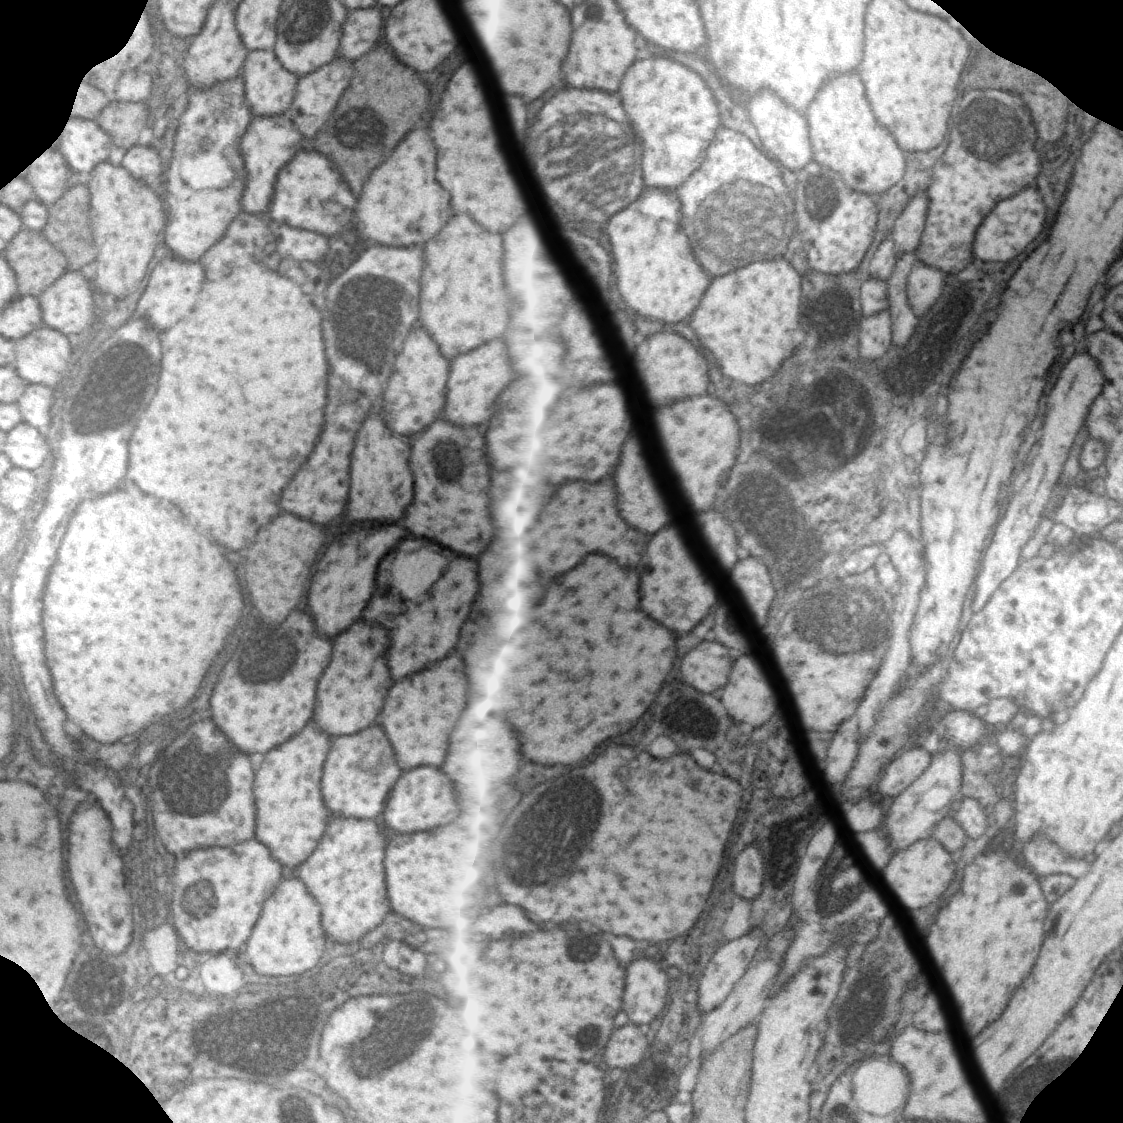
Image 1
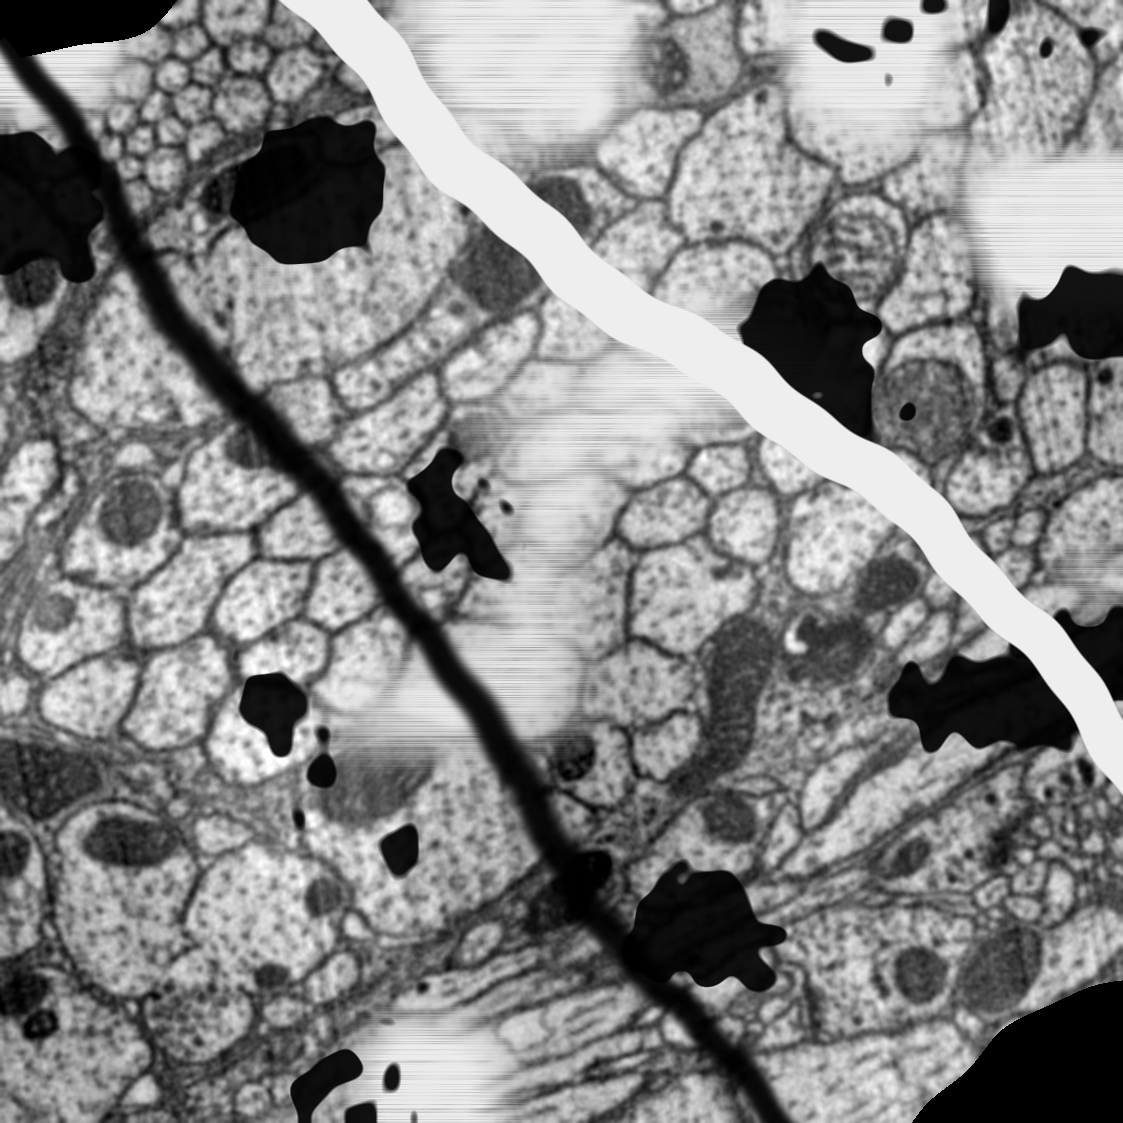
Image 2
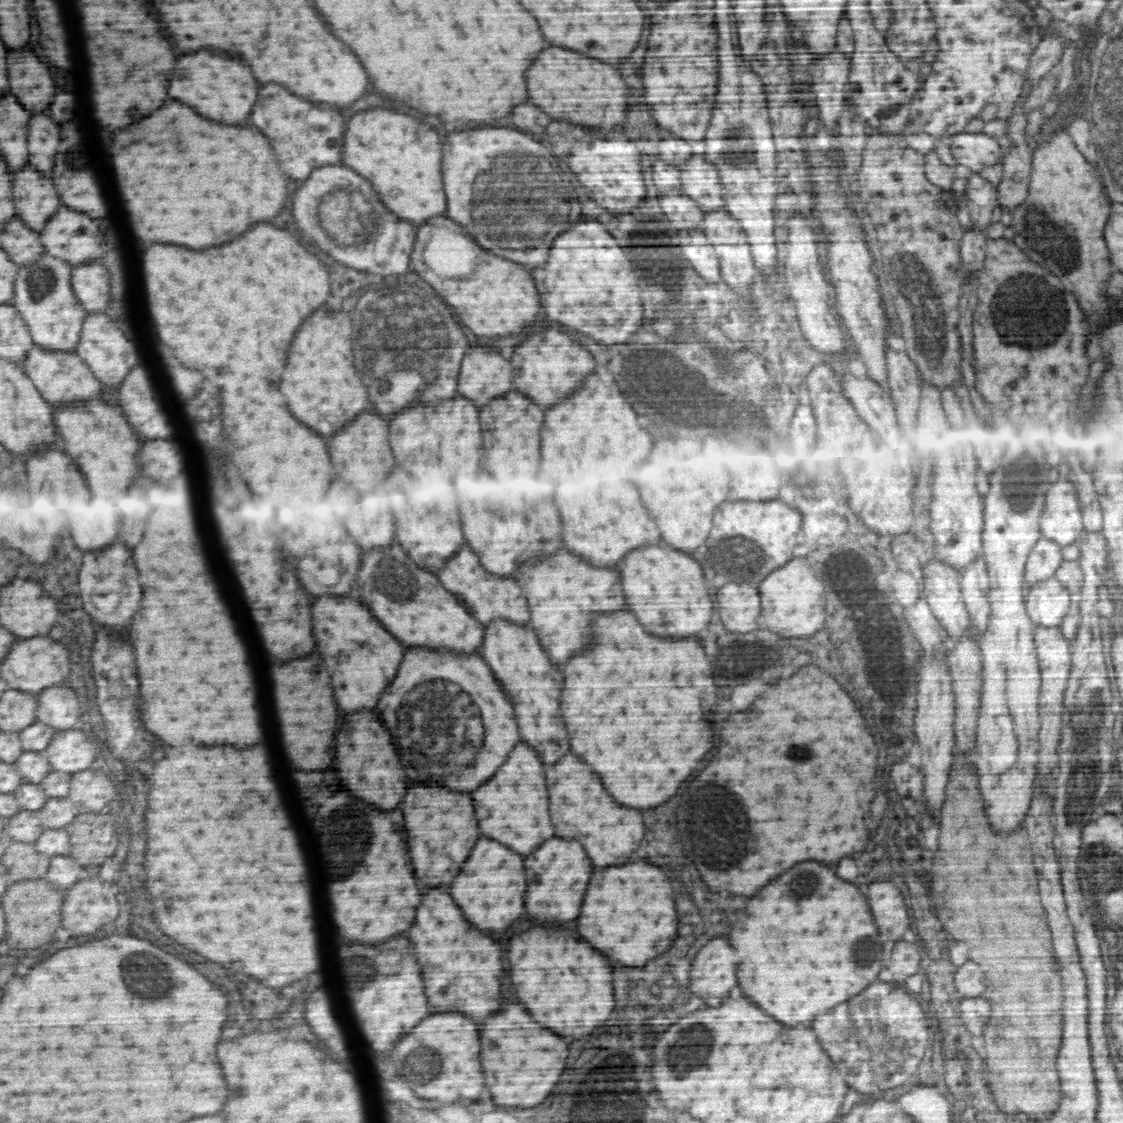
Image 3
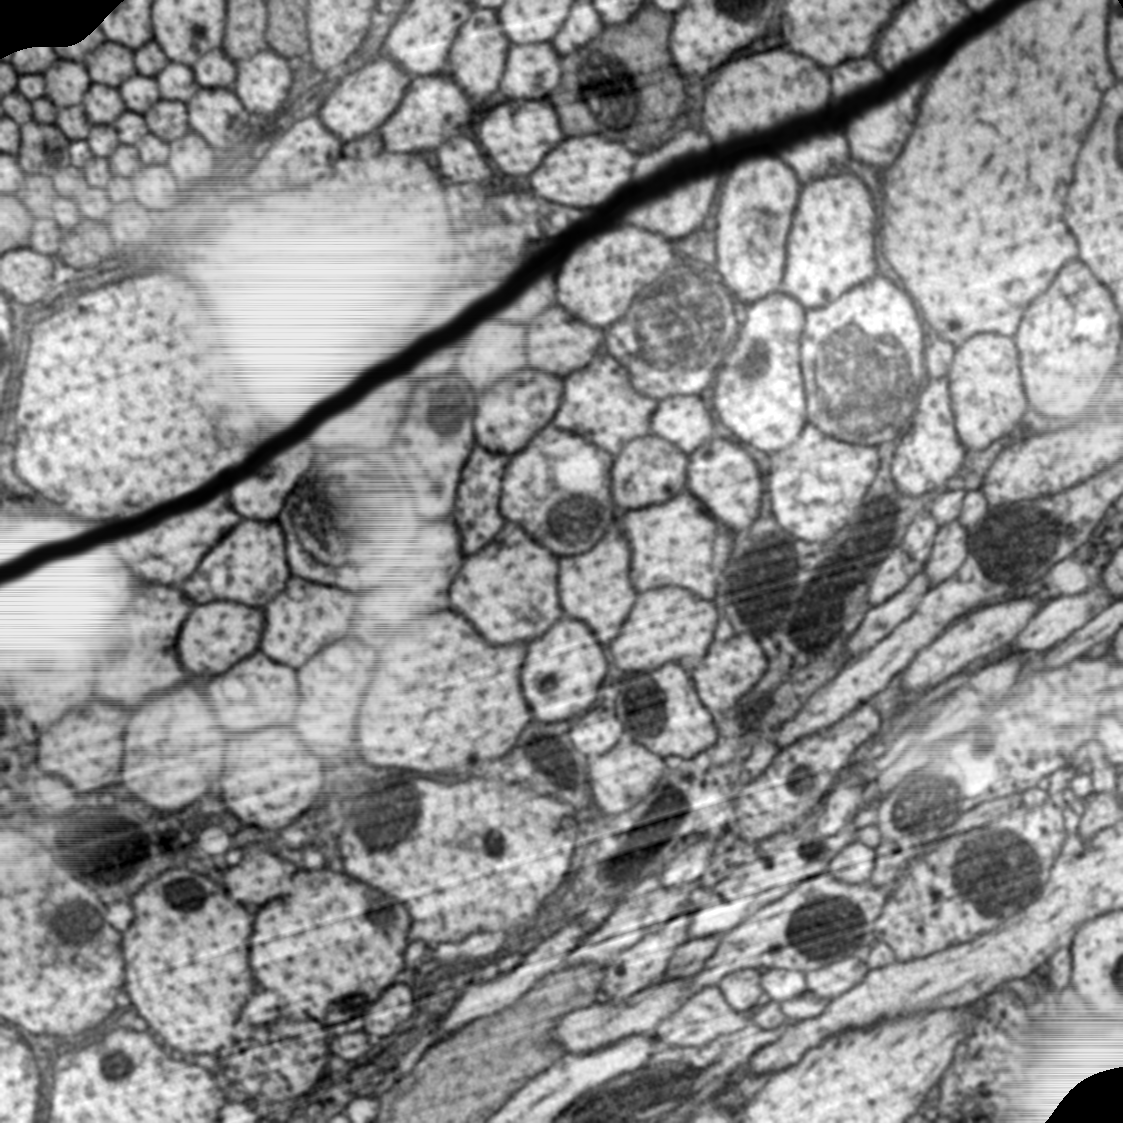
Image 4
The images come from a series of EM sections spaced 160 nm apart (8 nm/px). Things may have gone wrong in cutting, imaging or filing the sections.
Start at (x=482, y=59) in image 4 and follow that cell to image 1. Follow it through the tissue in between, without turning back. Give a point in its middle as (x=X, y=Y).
(x=270, y=89)

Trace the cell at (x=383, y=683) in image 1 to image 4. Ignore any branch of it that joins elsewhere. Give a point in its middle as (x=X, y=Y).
(x=249, y=566)

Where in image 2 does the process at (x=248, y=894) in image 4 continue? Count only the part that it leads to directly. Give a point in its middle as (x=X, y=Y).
(x=216, y=835)

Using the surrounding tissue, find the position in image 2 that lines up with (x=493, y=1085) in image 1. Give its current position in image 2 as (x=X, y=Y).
(x=167, y=959)

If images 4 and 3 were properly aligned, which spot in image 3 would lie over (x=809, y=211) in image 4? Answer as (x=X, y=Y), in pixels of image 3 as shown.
(x=368, y=185)

